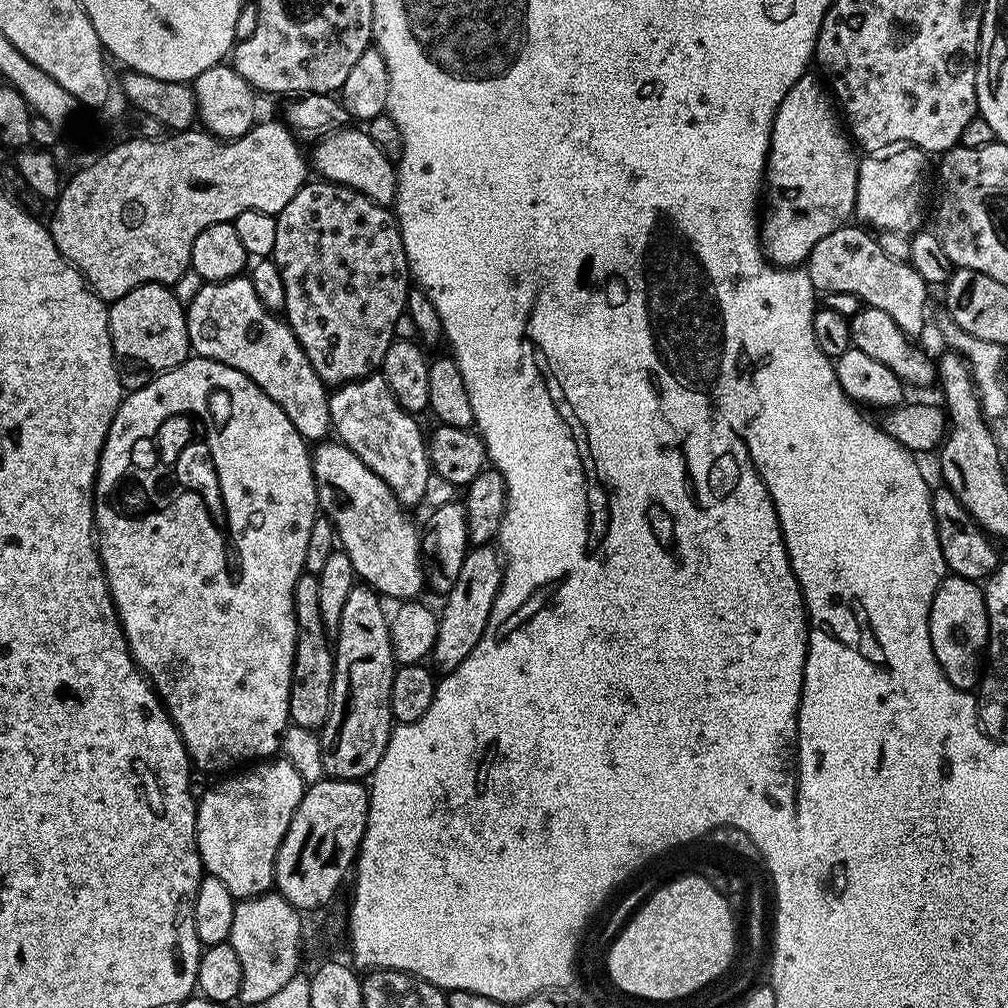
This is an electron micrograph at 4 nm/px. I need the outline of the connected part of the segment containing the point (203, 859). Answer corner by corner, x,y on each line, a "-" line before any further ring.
269,758
228,778
199,797
196,845
203,871
224,883
237,901
250,900
273,891
276,855
306,785
287,758

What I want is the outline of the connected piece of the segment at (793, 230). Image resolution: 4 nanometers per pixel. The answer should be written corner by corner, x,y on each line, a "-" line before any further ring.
808,72
801,76
790,88
786,98
782,98
772,123
772,140
768,144
766,207
762,212
762,247
764,255
781,268
803,265
814,250
814,246
818,246
818,242
822,242
826,234
845,227
856,211
860,169
860,160
858,155
856,156
857,149
834,107
833,97
829,95
827,87
819,77
816,79
812,75
813,73

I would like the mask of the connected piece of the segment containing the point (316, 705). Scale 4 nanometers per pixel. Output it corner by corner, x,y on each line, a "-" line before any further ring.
301,574
294,586
296,649
292,663
292,689
288,714
297,728
323,728
332,701
332,675
336,665
330,634
324,629
322,609
318,606
318,575

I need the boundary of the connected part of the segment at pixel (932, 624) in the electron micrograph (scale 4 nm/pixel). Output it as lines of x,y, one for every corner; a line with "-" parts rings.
945,575
932,599
928,629
934,658
949,682
956,688
975,689
982,675
982,661
988,646
988,611
983,587
975,580

